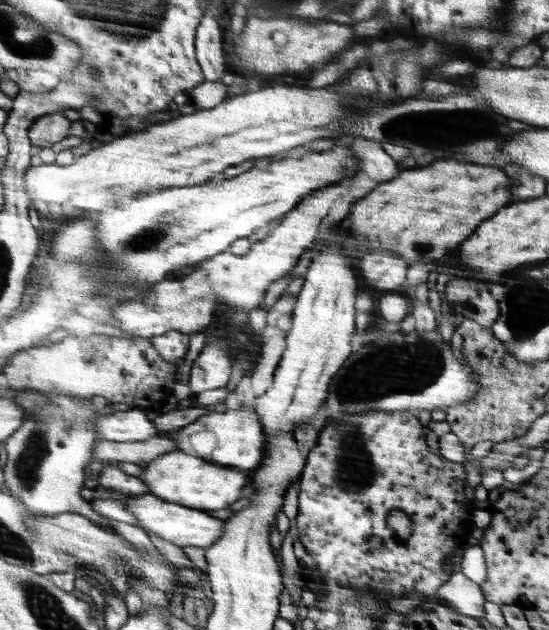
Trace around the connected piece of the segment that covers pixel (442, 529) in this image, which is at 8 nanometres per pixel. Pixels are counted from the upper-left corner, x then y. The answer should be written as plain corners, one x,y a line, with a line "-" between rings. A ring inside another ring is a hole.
372,410
364,414
352,414
346,420
342,420
340,424
325,424
319,432
317,445
310,450
306,458
306,466
302,472
298,482
300,492
298,492
298,513
296,515
298,538
304,545
307,552
307,562
312,568
316,568
321,576
328,576
333,581
335,587
351,588
361,591
365,594
380,595
386,601
400,600
406,596
412,596
414,592
422,592
425,596
435,594
435,592
448,582
448,578
452,576
452,566
450,560
452,556
462,548
467,541
471,542
470,533
474,530
474,522
472,522
472,509
475,505
471,503
464,495
466,486
466,471
462,464
452,462
444,457
436,456
430,452
428,444
426,444
426,436
424,436
424,428
422,424
416,420
416,416
409,411
401,413
390,413
386,410
-
392,510
402,510
408,516
412,531
408,537
401,537
394,532
394,529
388,525
388,516
-
371,536
380,536
382,548
375,549
369,546

